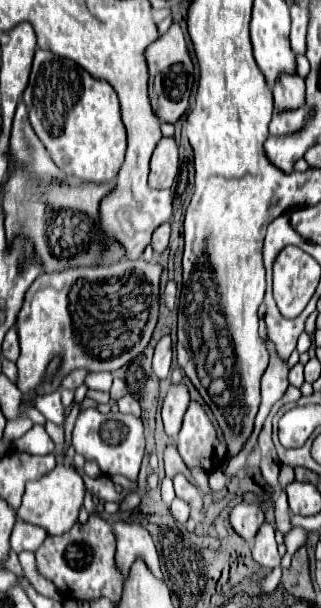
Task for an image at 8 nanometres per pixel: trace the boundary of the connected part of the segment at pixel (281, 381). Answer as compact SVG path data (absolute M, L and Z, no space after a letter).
M261 320L259 324L259 334L267 344L267 352L269 352L269 366L261 378L261 404L259 404L259 412L255 416L255 426L263 426L271 406L285 394L289 382L287 382L287 372L289 366L283 360L277 360L277 350L273 348L273 344L269 344L267 332L265 332L265 324Z

